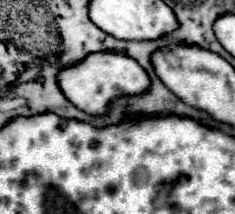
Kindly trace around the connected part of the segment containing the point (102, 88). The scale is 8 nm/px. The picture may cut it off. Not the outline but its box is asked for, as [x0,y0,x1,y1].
[56,51,150,115]

